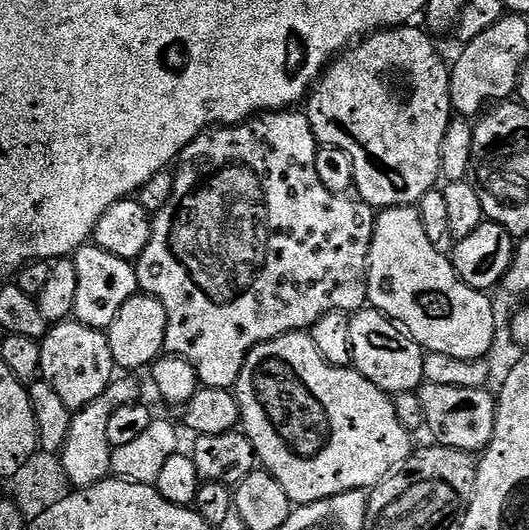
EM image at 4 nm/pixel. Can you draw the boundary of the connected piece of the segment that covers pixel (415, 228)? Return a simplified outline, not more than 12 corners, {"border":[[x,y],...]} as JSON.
{"border":[[416,208],[373,222],[368,304],[426,353],[488,358],[497,313]]}

